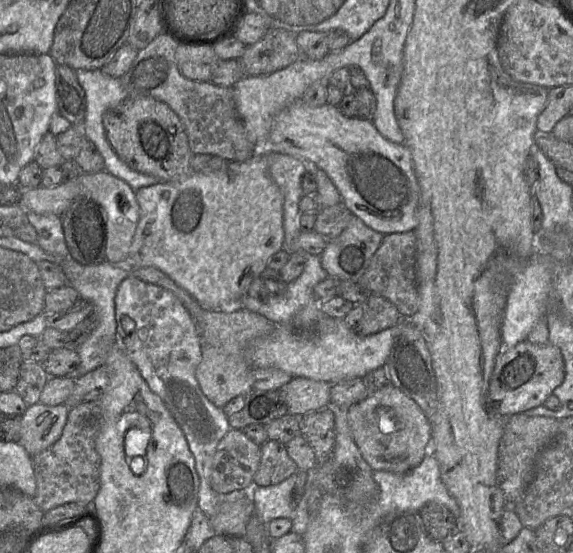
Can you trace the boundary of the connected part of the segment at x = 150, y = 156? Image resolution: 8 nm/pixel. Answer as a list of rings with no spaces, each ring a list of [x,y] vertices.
[[[147,96],[128,97],[118,106],[107,110],[102,118],[107,141],[117,156],[131,169],[156,177],[159,182],[181,182],[193,175],[193,153],[184,127],[176,113],[165,103]]]

